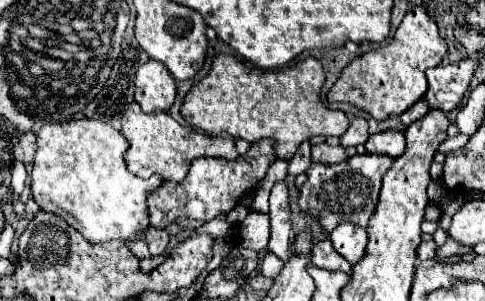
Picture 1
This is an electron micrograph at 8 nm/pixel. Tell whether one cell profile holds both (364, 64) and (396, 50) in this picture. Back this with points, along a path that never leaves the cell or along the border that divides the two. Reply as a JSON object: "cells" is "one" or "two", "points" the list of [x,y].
{"cells":"one","points":[[383,63]]}

